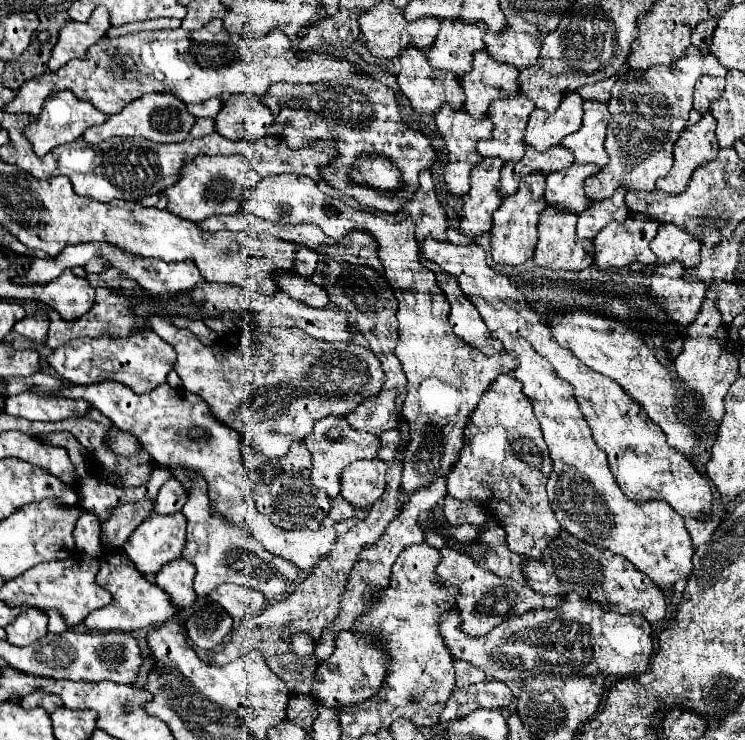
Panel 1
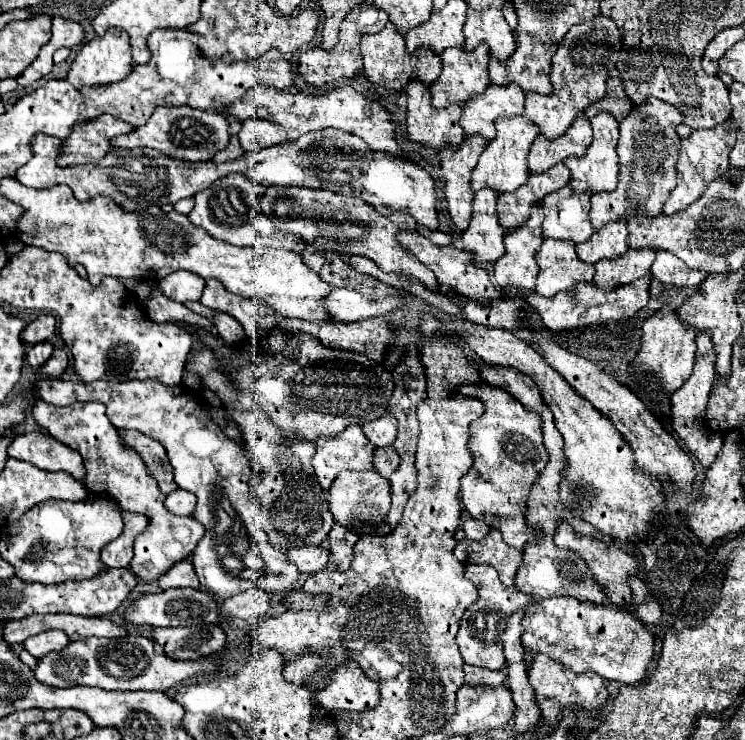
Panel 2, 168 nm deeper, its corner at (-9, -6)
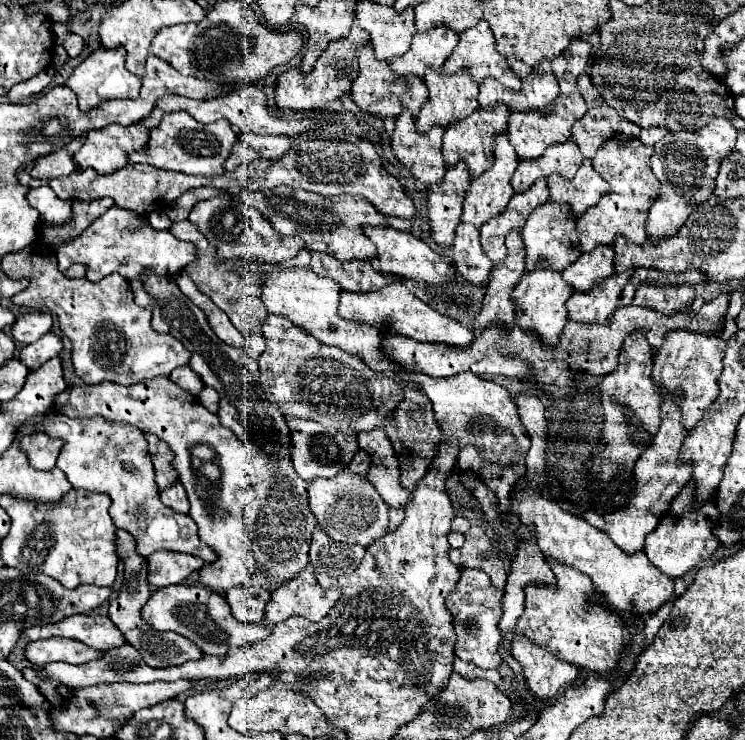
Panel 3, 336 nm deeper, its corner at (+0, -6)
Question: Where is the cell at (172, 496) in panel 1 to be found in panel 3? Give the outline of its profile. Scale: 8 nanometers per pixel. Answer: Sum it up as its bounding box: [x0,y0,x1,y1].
[160,482,190,514]

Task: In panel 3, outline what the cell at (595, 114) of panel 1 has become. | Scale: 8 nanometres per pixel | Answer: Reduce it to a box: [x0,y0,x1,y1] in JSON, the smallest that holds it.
[548,160,610,216]

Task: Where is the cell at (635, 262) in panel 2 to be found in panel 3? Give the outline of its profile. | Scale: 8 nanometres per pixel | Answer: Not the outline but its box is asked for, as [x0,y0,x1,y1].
[566,270,632,322]

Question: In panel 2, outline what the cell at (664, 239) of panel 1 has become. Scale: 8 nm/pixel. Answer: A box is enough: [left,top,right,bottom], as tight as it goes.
[651,250,707,288]

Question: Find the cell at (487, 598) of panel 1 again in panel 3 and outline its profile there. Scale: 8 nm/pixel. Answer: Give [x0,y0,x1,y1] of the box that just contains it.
[446,568,502,670]

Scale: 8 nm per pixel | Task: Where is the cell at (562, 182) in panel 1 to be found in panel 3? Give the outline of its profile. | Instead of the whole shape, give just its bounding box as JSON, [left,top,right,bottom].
[522,200,580,270]

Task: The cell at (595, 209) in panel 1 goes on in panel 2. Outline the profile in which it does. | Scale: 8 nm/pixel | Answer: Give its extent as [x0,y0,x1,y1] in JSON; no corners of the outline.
[575,222,627,264]

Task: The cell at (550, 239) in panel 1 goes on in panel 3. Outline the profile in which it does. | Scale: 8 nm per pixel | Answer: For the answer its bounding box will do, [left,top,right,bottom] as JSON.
[512,260,572,346]

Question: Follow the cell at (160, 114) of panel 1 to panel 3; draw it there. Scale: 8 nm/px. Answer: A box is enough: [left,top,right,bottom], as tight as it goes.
[128,112,238,174]

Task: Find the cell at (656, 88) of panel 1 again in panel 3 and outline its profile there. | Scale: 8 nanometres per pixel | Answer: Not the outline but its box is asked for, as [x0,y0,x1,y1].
[578,134,660,252]

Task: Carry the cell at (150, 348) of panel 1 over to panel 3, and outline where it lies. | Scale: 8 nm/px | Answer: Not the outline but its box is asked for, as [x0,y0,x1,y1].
[2,246,188,384]

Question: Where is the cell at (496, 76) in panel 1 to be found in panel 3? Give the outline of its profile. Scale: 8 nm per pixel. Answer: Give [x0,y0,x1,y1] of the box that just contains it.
[442,104,510,178]

